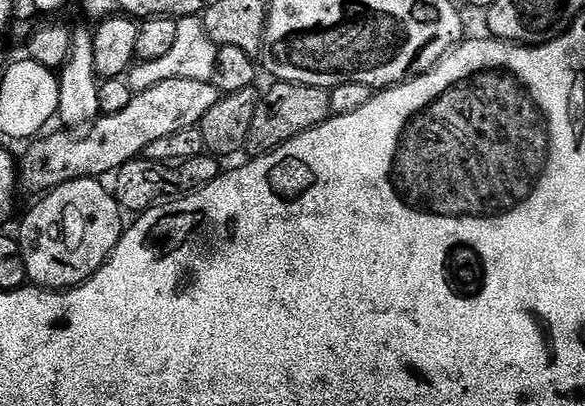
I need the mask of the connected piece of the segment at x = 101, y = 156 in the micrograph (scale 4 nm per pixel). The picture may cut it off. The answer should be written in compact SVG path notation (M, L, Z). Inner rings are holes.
M163 80L163 84L155 84L155 88L134 94L131 104L127 104L123 112L98 117L82 133L86 133L82 138L76 138L73 132L61 132L65 134L53 134L46 142L34 141L25 159L19 162L20 189L32 196L41 196L76 178L100 179L101 174L112 175L132 158L142 157L147 144L154 140L171 136L171 132L183 132L183 128L200 127L203 116L215 108L222 96L221 91L213 87L212 81Z

